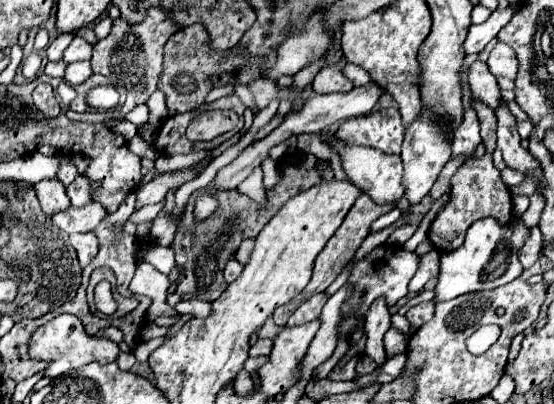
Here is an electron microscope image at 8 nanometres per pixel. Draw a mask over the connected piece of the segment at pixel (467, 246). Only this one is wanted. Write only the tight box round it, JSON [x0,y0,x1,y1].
[435,218,529,302]

